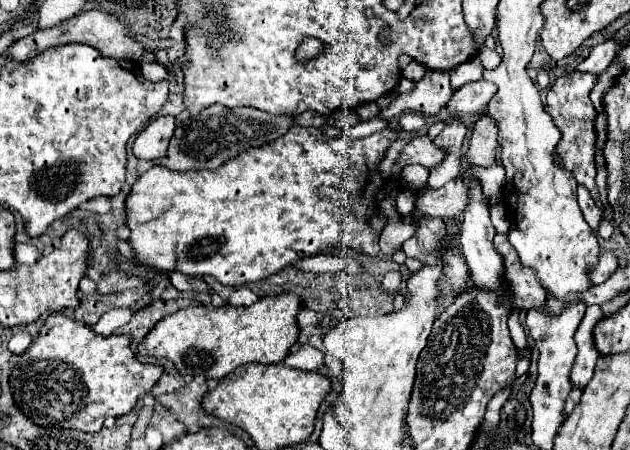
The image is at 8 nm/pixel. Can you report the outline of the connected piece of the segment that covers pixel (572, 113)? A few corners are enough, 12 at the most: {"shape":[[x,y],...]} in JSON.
{"shape":[[572,71],[548,89],[546,111],[562,133],[560,163],[596,191],[590,91],[596,75]]}

